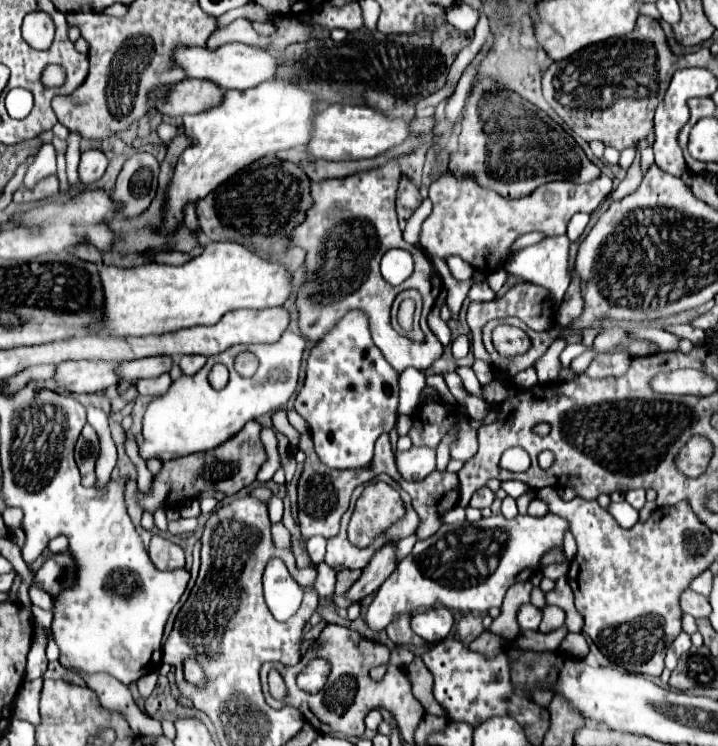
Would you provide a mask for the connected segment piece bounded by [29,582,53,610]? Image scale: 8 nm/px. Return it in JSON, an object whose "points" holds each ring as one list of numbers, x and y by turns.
{"points":[[35,582,31,584,31,588,29,588,29,596,31,596,31,602,35,604,35,606,39,606,39,608,45,608,45,610,51,610,53,606,51,606,51,596,43,590,43,588,39,588]]}

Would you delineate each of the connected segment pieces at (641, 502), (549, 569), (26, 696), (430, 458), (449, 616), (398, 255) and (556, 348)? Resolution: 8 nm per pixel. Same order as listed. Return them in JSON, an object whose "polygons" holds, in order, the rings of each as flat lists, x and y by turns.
{"polygons":[[[643,488,637,490,629,490,625,494,625,500,635,509,640,510,646,503,646,491]],[[563,562,563,564,549,564,549,566,543,568,543,576,545,578,551,578,551,580,557,580,557,578,565,576,567,570,569,570,569,564,567,562]],[[43,678,25,684,18,693,15,706,13,707,13,717,26,720,37,726,40,722,39,701,40,692,43,686]],[[413,446,403,454,397,452,397,468,407,480,423,480,435,470,435,458,437,458,435,448]],[[445,606,429,608,425,612,415,614,411,619,412,630,429,644,435,644,451,634,453,630,453,612]],[[389,250,381,258,381,276,387,284,399,286,413,272,413,256,407,250]],[[559,338,535,362,535,370,537,370,537,376,539,376,539,384,551,384,551,382,557,380,557,374,561,370,561,366,559,366,559,354,561,354,563,348,565,348,565,342]]]}

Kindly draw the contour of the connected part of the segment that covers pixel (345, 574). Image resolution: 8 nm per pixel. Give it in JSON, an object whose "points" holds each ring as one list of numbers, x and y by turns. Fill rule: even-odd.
{"points":[[343,570,339,576,337,576,337,586,335,586,335,592,339,596,343,596,353,584,355,580,361,576,361,570]]}

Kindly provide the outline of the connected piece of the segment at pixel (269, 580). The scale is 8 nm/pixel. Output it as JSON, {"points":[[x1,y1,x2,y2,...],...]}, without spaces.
{"points":[[271,558,263,574,265,602,277,620,287,620,301,604,303,590,289,576,287,566,279,558]]}

